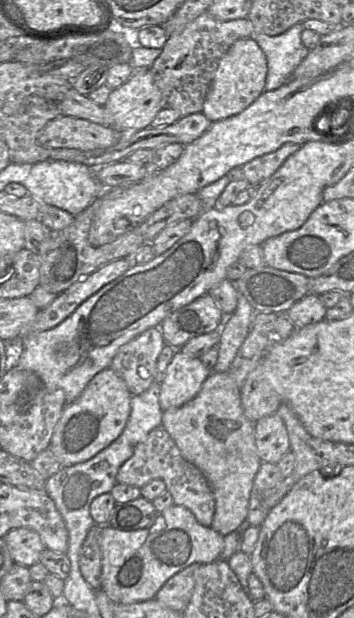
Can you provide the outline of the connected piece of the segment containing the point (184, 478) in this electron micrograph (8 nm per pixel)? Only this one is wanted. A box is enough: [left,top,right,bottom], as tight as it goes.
[116,425,215,527]

